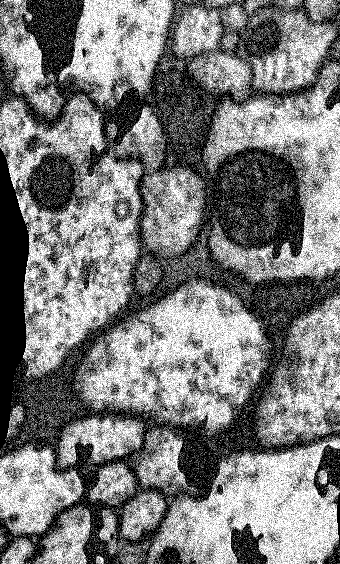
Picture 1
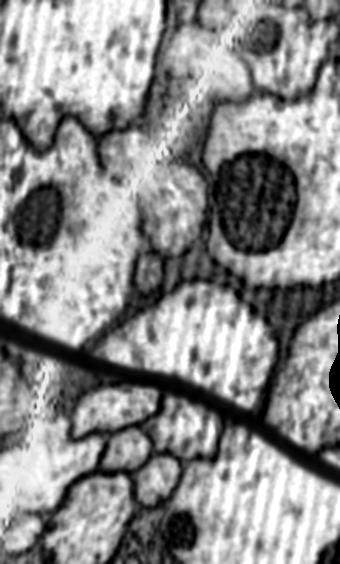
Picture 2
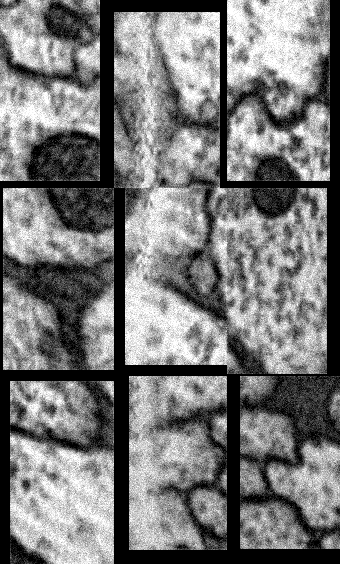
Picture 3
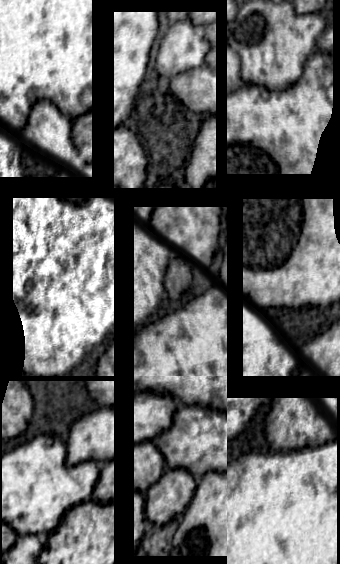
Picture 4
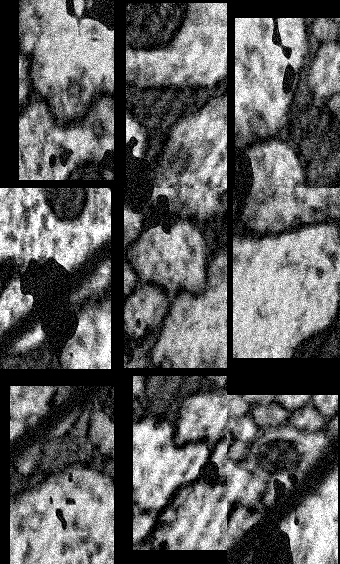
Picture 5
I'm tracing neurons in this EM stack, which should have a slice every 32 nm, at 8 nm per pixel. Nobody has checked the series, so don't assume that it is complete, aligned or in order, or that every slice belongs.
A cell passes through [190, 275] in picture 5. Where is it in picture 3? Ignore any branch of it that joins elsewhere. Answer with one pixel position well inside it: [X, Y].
[179, 457]

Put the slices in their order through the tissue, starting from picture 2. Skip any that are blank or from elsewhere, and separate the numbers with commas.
2, 4, 1, 3, 5

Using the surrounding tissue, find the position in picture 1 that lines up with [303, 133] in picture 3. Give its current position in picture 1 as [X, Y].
[25, 131]

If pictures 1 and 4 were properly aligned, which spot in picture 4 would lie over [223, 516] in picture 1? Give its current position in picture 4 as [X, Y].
[230, 523]

